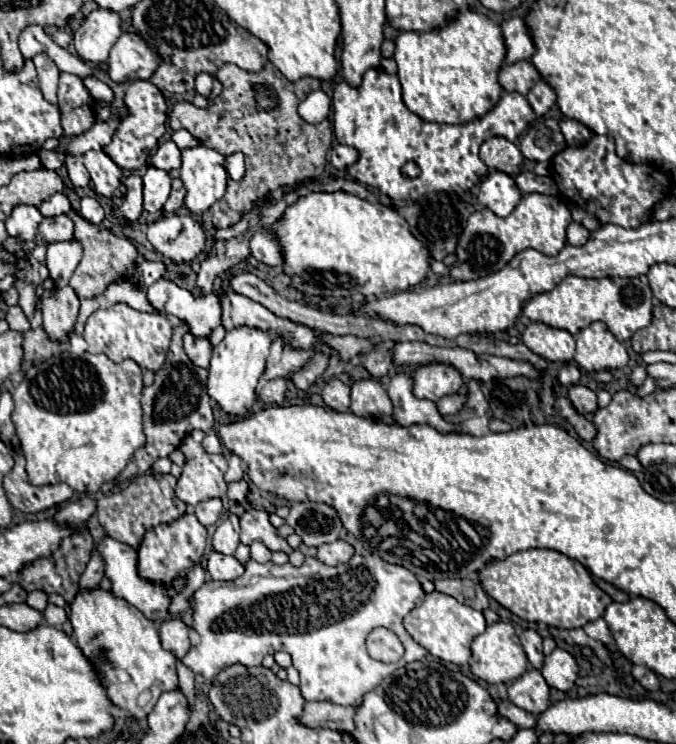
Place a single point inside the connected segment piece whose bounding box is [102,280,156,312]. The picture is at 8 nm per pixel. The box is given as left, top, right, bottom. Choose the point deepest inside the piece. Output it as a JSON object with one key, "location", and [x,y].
{"location":[123,291]}

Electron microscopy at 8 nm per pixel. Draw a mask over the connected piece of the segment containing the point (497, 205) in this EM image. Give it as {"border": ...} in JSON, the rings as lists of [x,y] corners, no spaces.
{"border":[[[492,172],[484,178],[480,186],[478,200],[482,206],[490,208],[496,216],[508,216],[520,202],[522,192],[518,190],[512,176],[504,172]]]}

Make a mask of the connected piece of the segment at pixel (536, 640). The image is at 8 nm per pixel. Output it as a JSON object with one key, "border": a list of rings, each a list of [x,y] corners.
{"border":[[[524,630],[520,634],[520,642],[526,650],[526,656],[530,660],[530,664],[540,670],[542,668],[542,660],[544,660],[544,654],[542,654],[542,636],[536,632],[536,630]]]}

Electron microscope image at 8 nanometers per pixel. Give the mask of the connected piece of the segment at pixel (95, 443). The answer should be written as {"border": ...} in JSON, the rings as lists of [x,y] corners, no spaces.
{"border":[[[62,352],[36,364],[32,374],[24,376],[22,382],[12,390],[12,422],[26,456],[28,480],[34,486],[64,482],[74,488],[76,494],[94,494],[104,482],[116,478],[146,438],[142,432],[140,392],[142,368],[130,358],[112,362],[102,354]]]}

